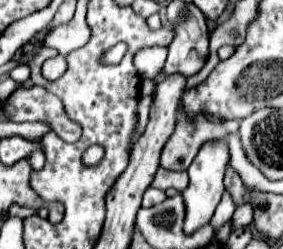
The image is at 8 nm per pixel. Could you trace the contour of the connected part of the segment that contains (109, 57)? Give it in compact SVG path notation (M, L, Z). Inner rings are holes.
M117 43L115 47L111 47L111 49L105 53L105 61L107 61L107 63L119 63L121 57L125 55L125 51L127 51L127 45L125 45L125 43Z

